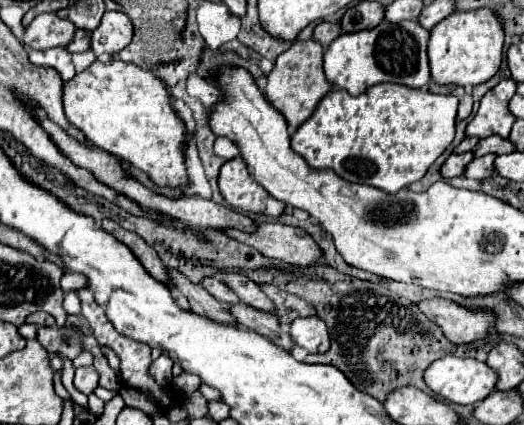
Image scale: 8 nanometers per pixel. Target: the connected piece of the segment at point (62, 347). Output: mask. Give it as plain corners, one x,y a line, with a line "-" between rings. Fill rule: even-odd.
38,327
36,337
48,353
56,353
66,359
74,359
82,349
78,345
78,333
72,327

